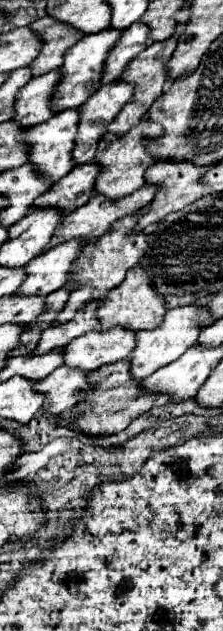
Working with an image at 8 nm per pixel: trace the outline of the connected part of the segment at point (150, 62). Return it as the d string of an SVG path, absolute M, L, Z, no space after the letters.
M178 31L174 33L174 37L170 37L168 41L158 41L158 43L152 43L150 47L146 47L142 53L138 53L130 65L124 69L124 73L120 75L118 81L124 81L124 83L130 83L134 85L134 95L132 99L122 107L122 111L116 115L116 119L108 125L108 131L122 137L126 135L134 125L138 125L142 121L142 117L148 113L152 101L156 101L156 97L162 95L162 87L164 83L168 81L168 73L166 73L166 63L168 63L168 57L172 55L172 51L176 49L176 41L178 41Z

